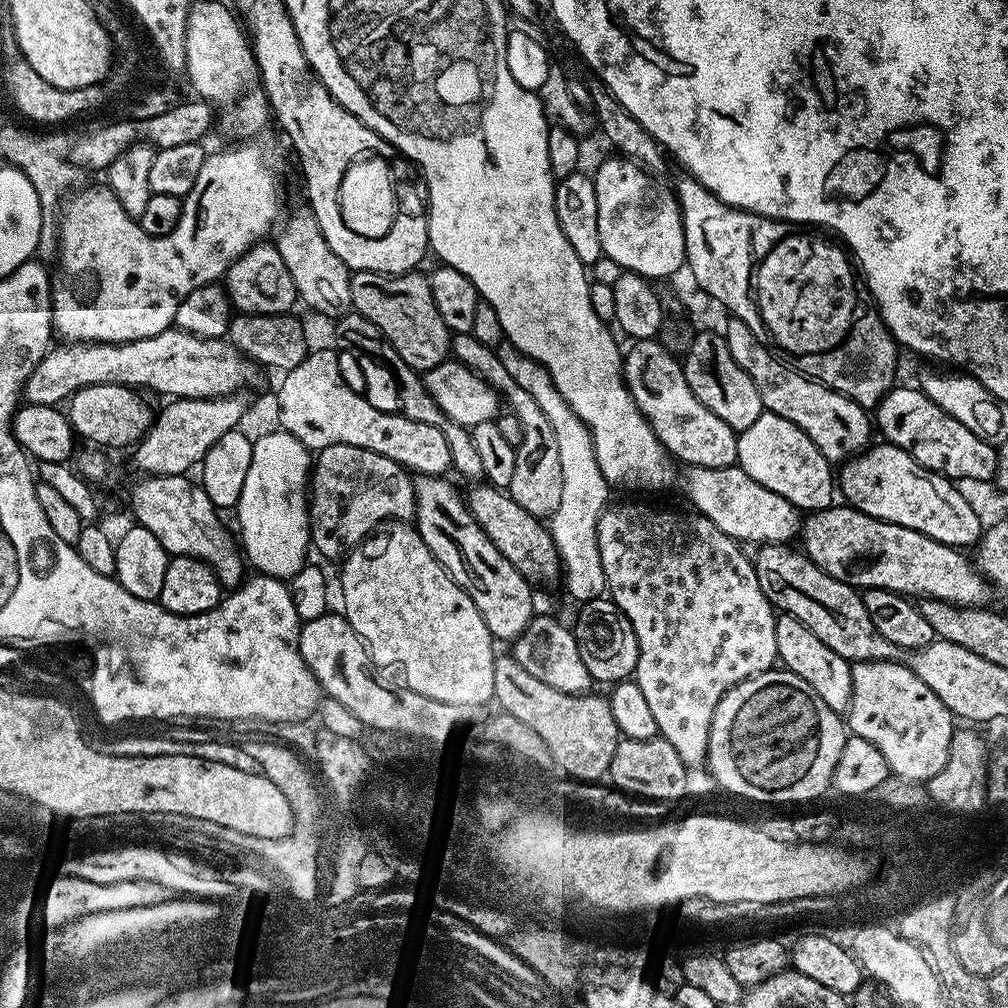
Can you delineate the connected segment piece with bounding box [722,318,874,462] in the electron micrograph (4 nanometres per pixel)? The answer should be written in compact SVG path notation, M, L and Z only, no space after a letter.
M735 318L729 321L728 329L723 329L722 335L730 346L730 354L734 354L734 362L738 362L738 366L742 366L746 374L750 374L754 386L758 386L758 394L767 411L786 418L786 422L794 422L794 426L808 435L810 442L818 446L820 453L829 462L843 462L869 447L868 435L874 432L874 428L865 409L843 392L838 392L819 380L813 380L811 376L789 368L776 359L764 343L754 338L746 322Z

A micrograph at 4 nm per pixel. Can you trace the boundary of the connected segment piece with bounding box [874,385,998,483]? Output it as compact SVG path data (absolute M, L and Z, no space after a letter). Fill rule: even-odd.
M894 386L877 404L874 410L874 422L879 432L881 430L883 434L881 437L887 443L906 450L924 468L945 476L954 482L961 482L960 480L966 479L972 482L988 481L989 483L995 475L997 470L997 447L988 444L984 439L978 438L972 430L967 430L962 422L958 422L956 418L946 414L919 387Z

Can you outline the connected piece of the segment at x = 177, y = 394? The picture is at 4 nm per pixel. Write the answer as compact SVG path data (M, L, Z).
M175 326L162 330L162 334L154 334L150 338L138 338L121 344L94 344L91 342L64 342L61 348L53 347L44 355L42 362L34 366L28 381L22 389L22 396L29 404L51 404L60 406L69 396L78 390L95 384L121 384L127 388L161 392L164 398L178 400L205 400L215 396L231 396L239 393L240 388L252 384L256 380L258 365L245 352L235 348L231 340L221 338L202 338L198 334L190 334Z

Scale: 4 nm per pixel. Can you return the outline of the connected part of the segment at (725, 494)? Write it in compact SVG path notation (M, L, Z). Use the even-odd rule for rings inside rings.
M688 466L682 472L682 484L684 480L684 492L688 495L688 500L693 509L699 512L701 516L710 518L722 534L726 534L731 540L745 542L749 540L752 546L762 544L788 544L797 539L798 533L802 527L801 509L795 508L790 501L782 498L782 494L774 494L774 490L766 490L762 482L754 482L750 474L746 474L739 468L707 468L706 466Z

